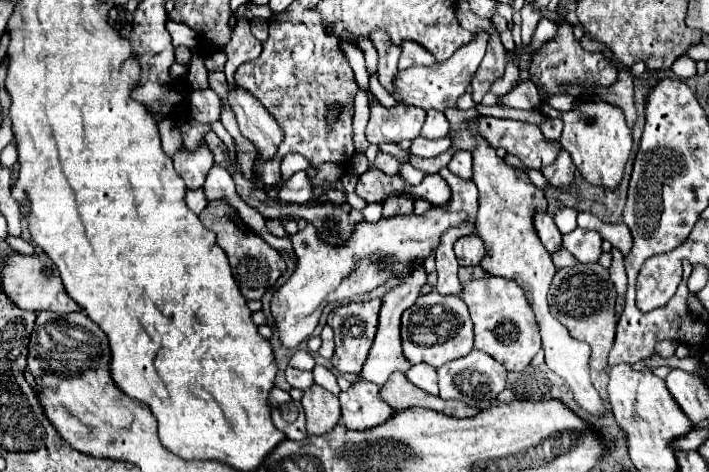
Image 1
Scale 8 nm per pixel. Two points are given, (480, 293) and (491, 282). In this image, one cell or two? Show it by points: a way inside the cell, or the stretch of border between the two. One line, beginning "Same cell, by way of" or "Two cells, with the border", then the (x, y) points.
Same cell, by way of (491, 294)

